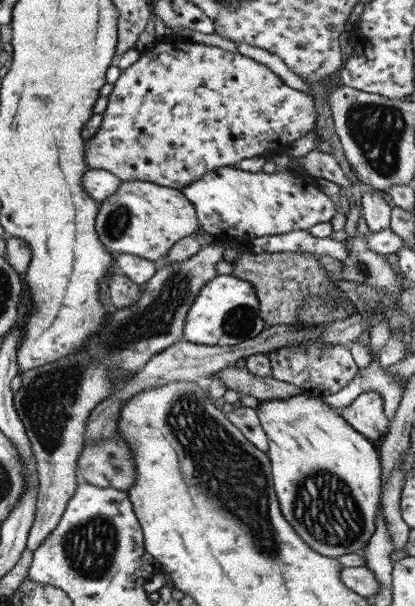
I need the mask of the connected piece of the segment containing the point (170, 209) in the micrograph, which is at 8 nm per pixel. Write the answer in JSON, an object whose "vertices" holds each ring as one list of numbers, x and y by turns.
{"vertices":[[123,181,118,189,98,203,94,230,102,247,113,255,129,253,158,264,179,239,200,229,192,204,181,190,149,181]]}

